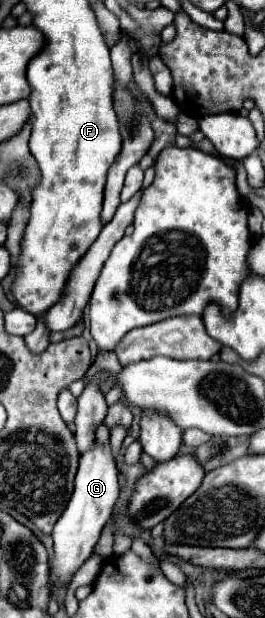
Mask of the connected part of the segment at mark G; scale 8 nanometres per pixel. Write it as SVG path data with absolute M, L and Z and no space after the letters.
M95 441L93 449L89 449L89 453L83 453L79 459L79 471L75 477L73 495L69 499L67 509L53 527L53 543L55 543L55 559L51 565L53 579L61 577L63 581L71 581L73 573L91 557L117 497L119 497L119 479L117 479L115 459L111 453L111 443Z

